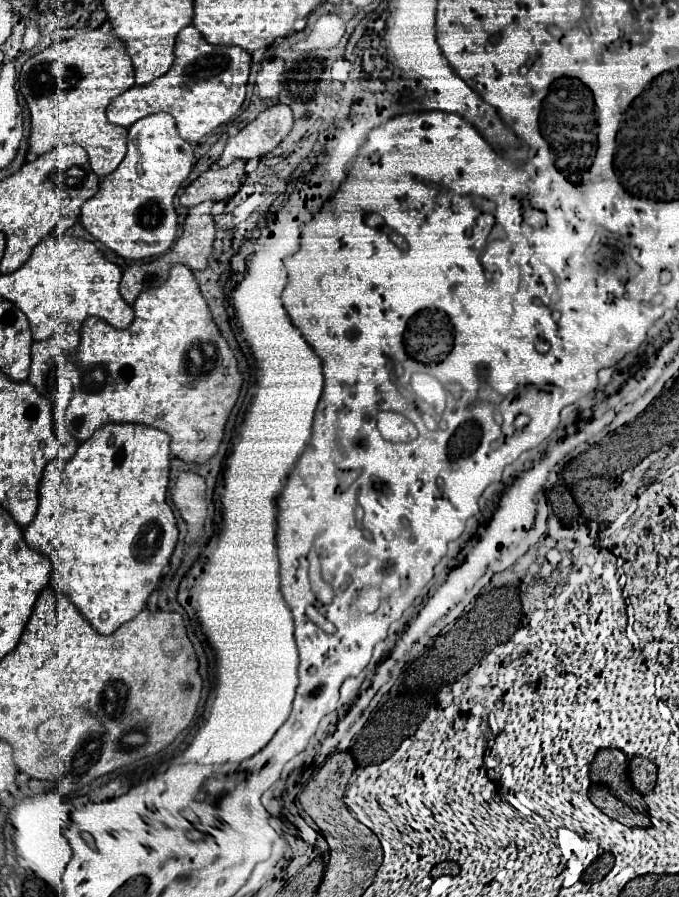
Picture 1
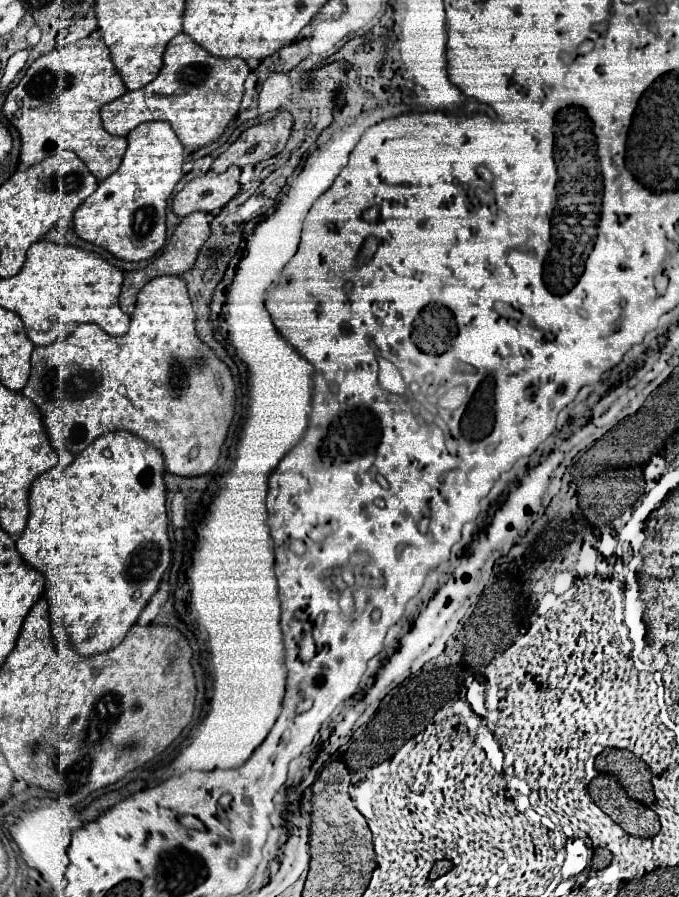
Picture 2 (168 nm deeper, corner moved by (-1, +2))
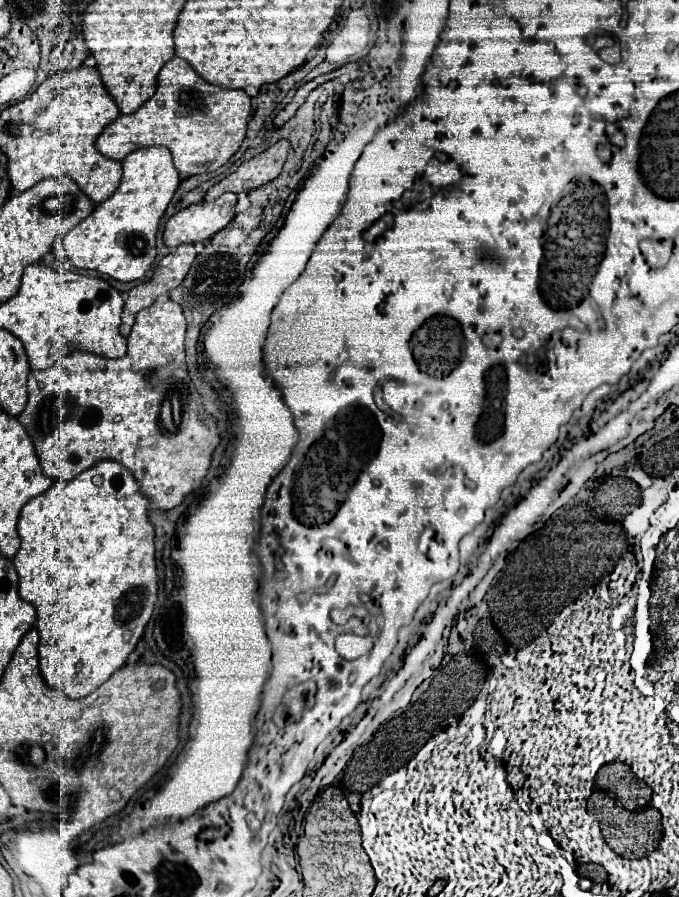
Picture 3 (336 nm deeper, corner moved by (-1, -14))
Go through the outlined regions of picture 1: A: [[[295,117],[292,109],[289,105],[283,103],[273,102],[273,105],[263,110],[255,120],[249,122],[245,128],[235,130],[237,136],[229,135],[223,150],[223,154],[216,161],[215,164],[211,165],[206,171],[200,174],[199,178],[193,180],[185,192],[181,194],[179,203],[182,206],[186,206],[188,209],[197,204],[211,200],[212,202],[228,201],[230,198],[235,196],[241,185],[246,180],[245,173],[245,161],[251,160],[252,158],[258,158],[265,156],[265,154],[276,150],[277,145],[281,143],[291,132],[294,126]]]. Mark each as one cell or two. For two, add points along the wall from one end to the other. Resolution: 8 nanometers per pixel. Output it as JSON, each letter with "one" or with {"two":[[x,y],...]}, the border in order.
{"A":{"two":[[244,161],[237,158],[226,166],[215,164]]}}

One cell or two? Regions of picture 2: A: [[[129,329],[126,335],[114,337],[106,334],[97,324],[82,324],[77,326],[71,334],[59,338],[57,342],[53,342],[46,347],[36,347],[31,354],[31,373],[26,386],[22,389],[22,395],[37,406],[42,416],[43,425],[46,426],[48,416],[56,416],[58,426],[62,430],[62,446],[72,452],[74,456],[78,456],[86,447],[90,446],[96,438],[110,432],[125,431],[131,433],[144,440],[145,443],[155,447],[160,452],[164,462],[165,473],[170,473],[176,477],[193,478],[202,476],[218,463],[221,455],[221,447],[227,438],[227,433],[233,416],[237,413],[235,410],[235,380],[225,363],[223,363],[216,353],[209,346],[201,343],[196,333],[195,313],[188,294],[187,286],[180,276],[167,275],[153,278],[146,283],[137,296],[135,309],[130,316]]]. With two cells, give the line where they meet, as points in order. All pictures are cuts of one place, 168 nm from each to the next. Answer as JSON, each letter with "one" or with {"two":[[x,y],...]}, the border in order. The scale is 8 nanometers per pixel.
{"A":"one"}

